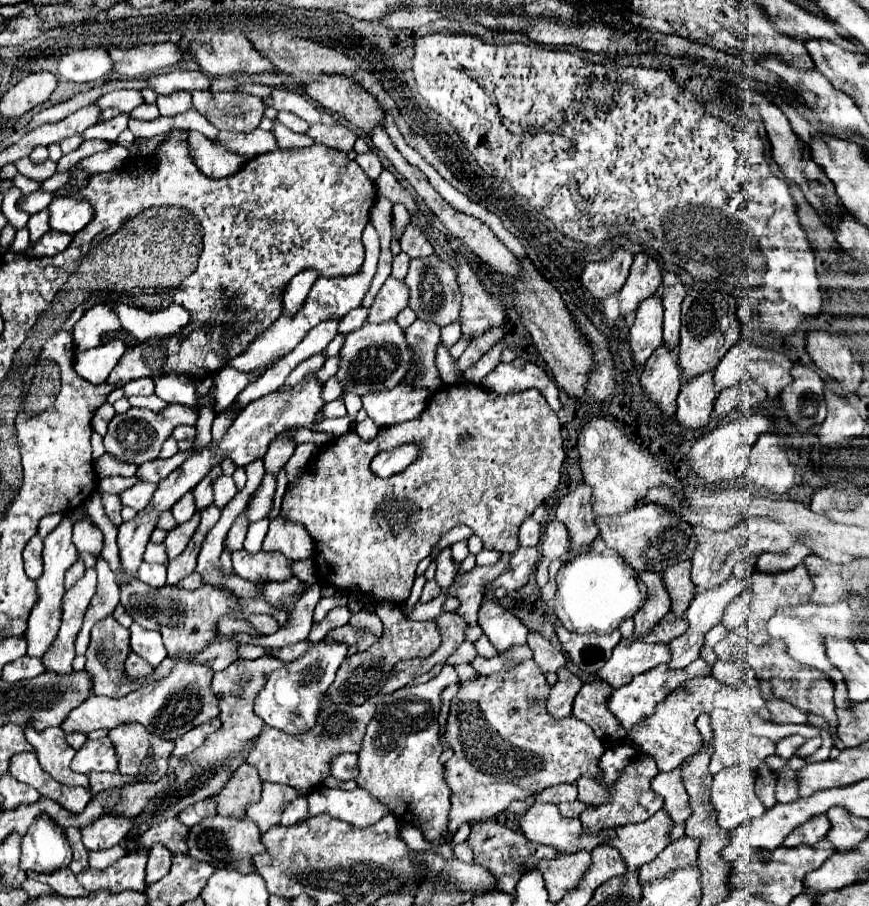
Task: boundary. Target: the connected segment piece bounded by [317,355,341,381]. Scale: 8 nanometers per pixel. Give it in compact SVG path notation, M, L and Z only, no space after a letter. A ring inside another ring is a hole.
M335 355L335 357L329 357L327 361L325 361L325 365L317 371L317 377L321 379L321 381L327 381L329 377L333 377L335 373L337 373L337 369L339 369L339 363L341 363L341 355Z

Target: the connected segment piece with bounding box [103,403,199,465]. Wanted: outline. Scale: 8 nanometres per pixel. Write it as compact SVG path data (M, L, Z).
M169 405L169 409L163 409L163 413L153 413L149 409L139 409L139 407L131 407L127 413L123 415L115 415L109 423L109 431L107 435L103 437L103 441L107 441L105 449L115 455L119 461L127 461L127 463L135 463L135 465L141 465L141 463L147 463L151 459L155 459L161 451L161 445L163 441L171 435L171 431L175 429L175 421L173 421L173 415L181 417L181 423L183 423L183 413L185 413L185 425L195 425L197 419L199 419L199 409L193 409L193 407L187 407L187 405Z

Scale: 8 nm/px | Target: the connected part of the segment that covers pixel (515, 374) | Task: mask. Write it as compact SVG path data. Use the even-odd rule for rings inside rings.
M517 357L511 363L499 363L489 375L485 375L481 379L481 387L487 391L493 391L497 395L519 393L519 391L535 387L543 393L543 397L547 399L547 403L551 405L553 411L561 409L559 389L553 383L553 379L549 379L547 373L539 365L535 365L523 357Z

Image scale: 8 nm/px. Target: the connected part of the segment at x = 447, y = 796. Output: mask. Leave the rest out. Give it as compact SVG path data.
M443 665L441 673L439 673L437 677L433 677L431 681L421 683L421 685L407 685L407 687L403 687L403 689L397 689L397 691L389 693L389 695L383 695L383 699L381 699L379 705L377 705L377 715L375 715L373 721L367 725L367 733L365 733L365 737L363 737L363 747L361 747L361 751L359 751L359 775L357 775L357 785L363 787L363 789L369 789L377 799L381 799L385 805L389 805L391 813L393 813L399 821L411 823L411 825L419 827L419 829L423 831L423 837L425 837L427 841L431 841L433 845L441 845L443 841L447 841L447 839L443 839L443 835L445 835L445 829L447 829L447 817L449 817L449 809L451 809L451 789L449 789L449 785L447 785L447 781L445 781L445 765L439 761L443 749L441 749L441 745L439 745L439 729L441 729L441 727L439 727L439 721L437 721L439 709L441 709L439 697L441 697L441 693L443 693L443 689L445 689L447 685L451 685L451 683L457 683L457 673L455 673L455 669L453 669L451 665Z

